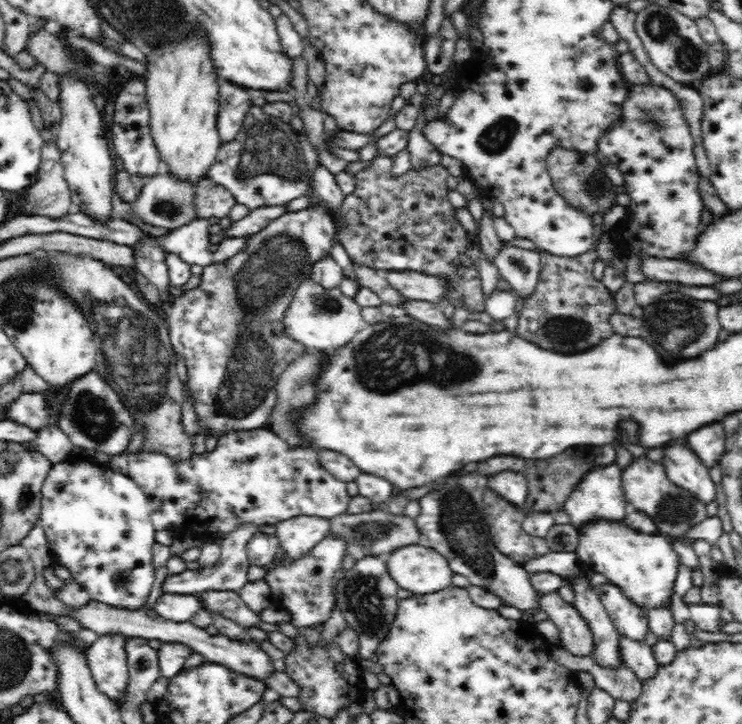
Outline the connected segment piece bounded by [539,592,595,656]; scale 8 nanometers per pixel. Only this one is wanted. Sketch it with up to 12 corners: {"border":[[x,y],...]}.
{"border":[[557,594],[540,596],[540,607],[576,656],[595,651],[587,621]]}

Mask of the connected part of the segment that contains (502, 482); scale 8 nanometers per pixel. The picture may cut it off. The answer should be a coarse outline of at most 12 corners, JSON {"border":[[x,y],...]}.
{"border":[[503,470],[488,486],[510,503],[524,508],[528,492],[522,472]]}

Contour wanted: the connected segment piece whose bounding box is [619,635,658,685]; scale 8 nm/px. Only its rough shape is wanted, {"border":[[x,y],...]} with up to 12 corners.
{"border":[[619,635],[619,653],[642,685],[656,676],[653,647]]}

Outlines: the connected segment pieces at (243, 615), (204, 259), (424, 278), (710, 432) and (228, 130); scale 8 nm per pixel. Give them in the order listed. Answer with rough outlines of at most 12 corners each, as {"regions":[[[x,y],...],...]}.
{"regions":[[[236,591],[197,594],[206,609],[242,627],[262,621]],[[212,217],[194,219],[154,239],[189,265],[216,261]],[[387,271],[410,300],[440,302],[447,283],[419,271]],[[720,422],[694,430],[685,445],[708,468],[725,451]],[[219,82],[217,130],[223,145],[242,132],[253,103],[247,88]]]}

